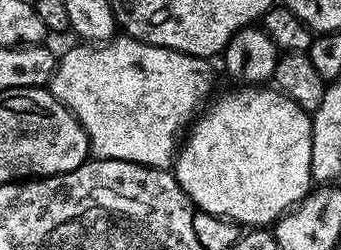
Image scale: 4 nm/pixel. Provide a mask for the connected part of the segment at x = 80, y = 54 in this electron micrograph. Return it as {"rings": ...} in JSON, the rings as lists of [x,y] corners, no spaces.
{"rings":[[[127,36],[103,44],[76,45],[80,46],[72,46],[65,54],[59,55],[50,89],[82,124],[88,134],[89,151],[98,158],[167,167],[175,159],[186,131],[198,117],[198,111],[213,93],[213,63],[207,58],[195,58],[193,54],[146,44]]]}

